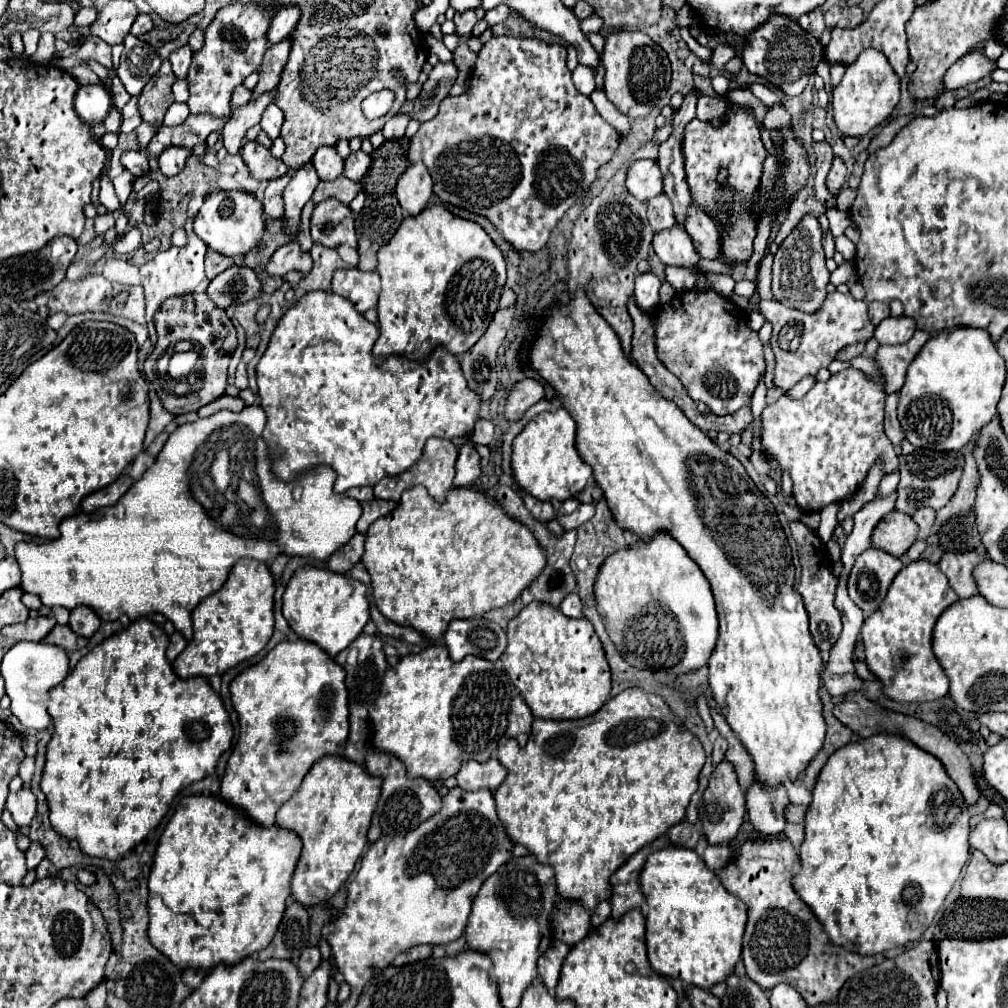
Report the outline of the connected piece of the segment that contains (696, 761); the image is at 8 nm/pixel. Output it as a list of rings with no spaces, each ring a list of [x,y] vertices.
[[[627,688],[621,694],[613,696],[601,710],[597,710],[593,716],[581,718],[581,720],[535,720],[533,722],[533,732],[531,738],[527,742],[525,748],[521,748],[517,744],[515,738],[509,738],[501,748],[499,748],[499,762],[507,768],[507,778],[505,782],[497,788],[495,792],[495,802],[497,802],[497,814],[501,818],[501,822],[507,828],[507,834],[513,842],[523,844],[529,848],[529,852],[535,854],[535,858],[541,864],[551,864],[555,868],[555,880],[557,880],[557,890],[561,896],[565,898],[575,898],[581,900],[585,904],[585,908],[595,910],[595,906],[611,896],[611,874],[615,874],[615,870],[619,870],[619,866],[623,866],[623,862],[627,862],[627,858],[631,858],[635,852],[639,852],[647,842],[653,842],[655,838],[659,838],[661,834],[665,834],[671,826],[679,824],[685,818],[685,810],[687,804],[691,800],[691,796],[697,790],[697,778],[699,772],[705,764],[705,752],[701,748],[699,738],[691,738],[687,736],[685,726],[677,724],[675,714],[671,712],[671,708],[667,706],[667,702],[661,696],[649,694],[641,688]]]

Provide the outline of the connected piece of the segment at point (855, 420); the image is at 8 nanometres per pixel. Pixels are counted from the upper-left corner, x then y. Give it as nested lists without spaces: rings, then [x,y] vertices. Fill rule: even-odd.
[[[847,368],[839,374],[833,374],[827,382],[817,382],[803,398],[795,400],[785,392],[775,404],[763,410],[763,448],[773,460],[779,462],[781,470],[789,472],[793,480],[793,496],[801,510],[815,512],[831,502],[841,502],[853,496],[855,490],[863,484],[867,470],[875,460],[879,460],[879,456],[883,456],[887,474],[899,466],[895,448],[883,432],[883,408],[883,384],[865,376],[857,368]]]

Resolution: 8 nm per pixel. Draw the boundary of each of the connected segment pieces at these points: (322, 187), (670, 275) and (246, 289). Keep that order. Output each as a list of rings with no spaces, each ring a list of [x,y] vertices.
[[[339,176],[337,180],[331,180],[331,182],[321,180],[315,188],[313,202],[321,202],[321,200],[327,200],[327,198],[339,198],[341,202],[349,204],[357,196],[361,186],[363,186],[361,182],[351,182],[347,176]]]
[[[667,266],[665,274],[667,274],[667,282],[673,284],[673,288],[677,292],[687,292],[695,286],[695,276],[693,276],[691,270],[683,270],[683,268],[677,268],[677,266]]]
[[[237,264],[215,276],[207,286],[207,296],[221,310],[259,298],[261,294],[263,294],[263,284],[259,274],[247,266],[237,266]]]

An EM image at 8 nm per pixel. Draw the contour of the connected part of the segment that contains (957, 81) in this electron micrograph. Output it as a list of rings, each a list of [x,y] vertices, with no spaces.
[[[967,52],[959,62],[955,62],[947,74],[945,74],[945,88],[955,90],[961,86],[967,86],[971,82],[977,82],[985,76],[989,76],[997,68],[997,62],[987,58],[983,52]]]

